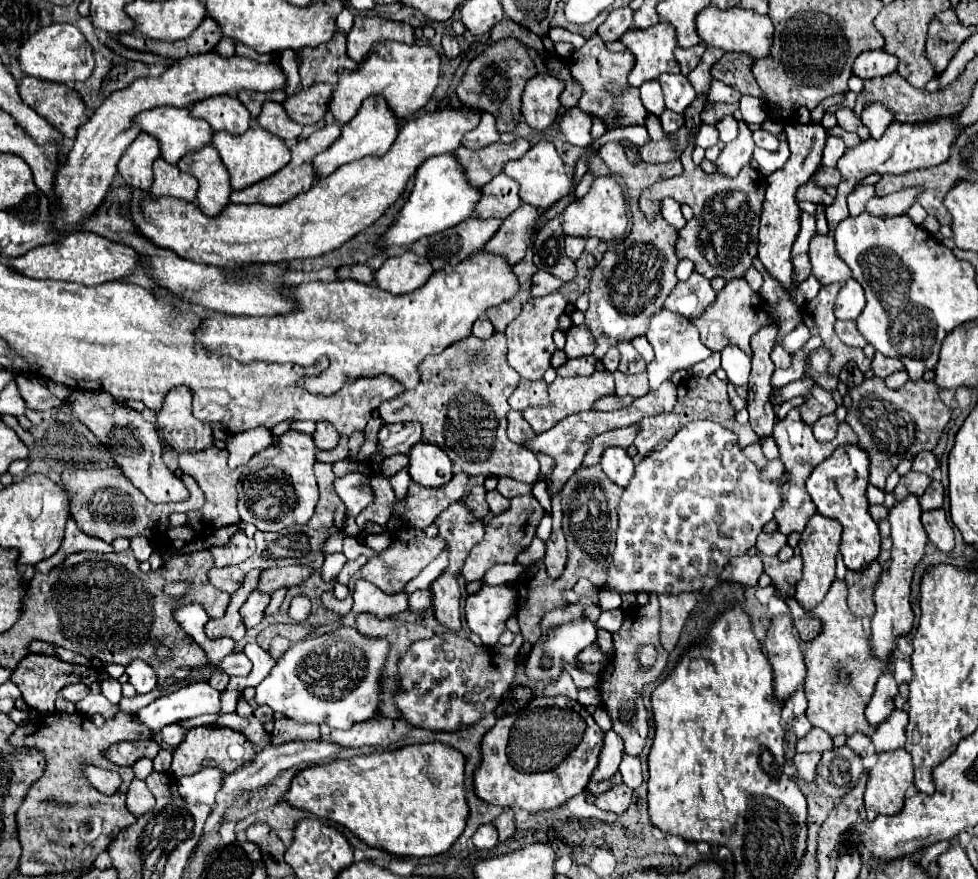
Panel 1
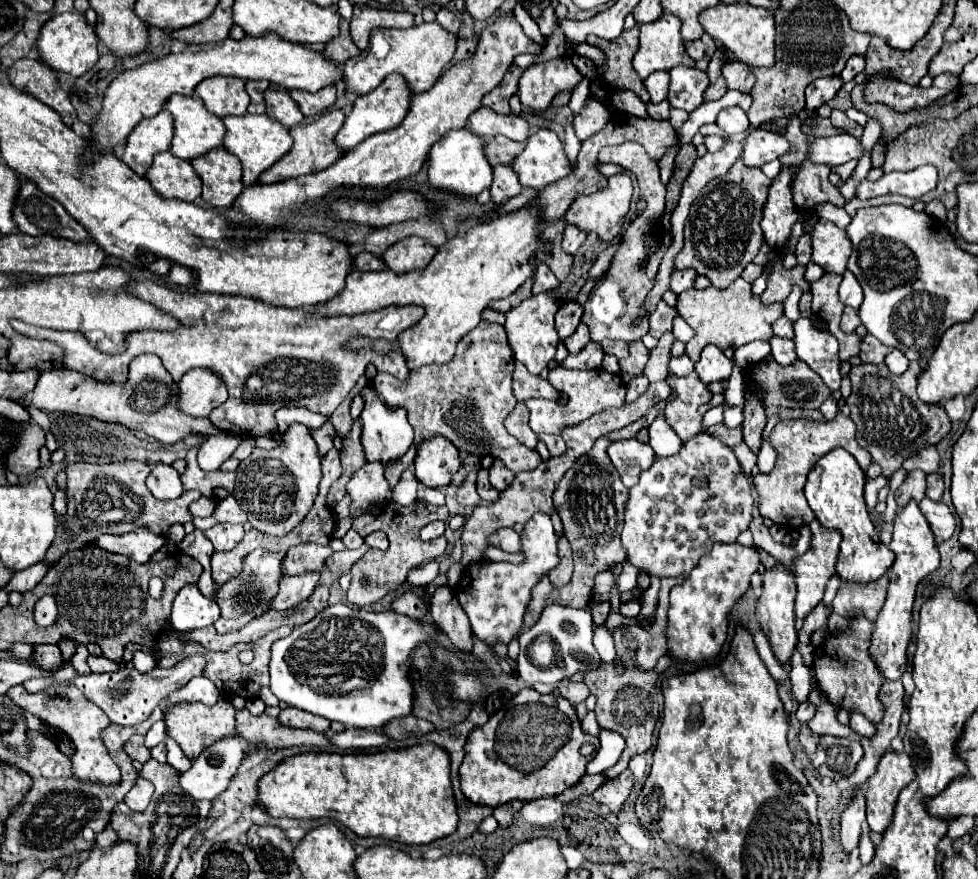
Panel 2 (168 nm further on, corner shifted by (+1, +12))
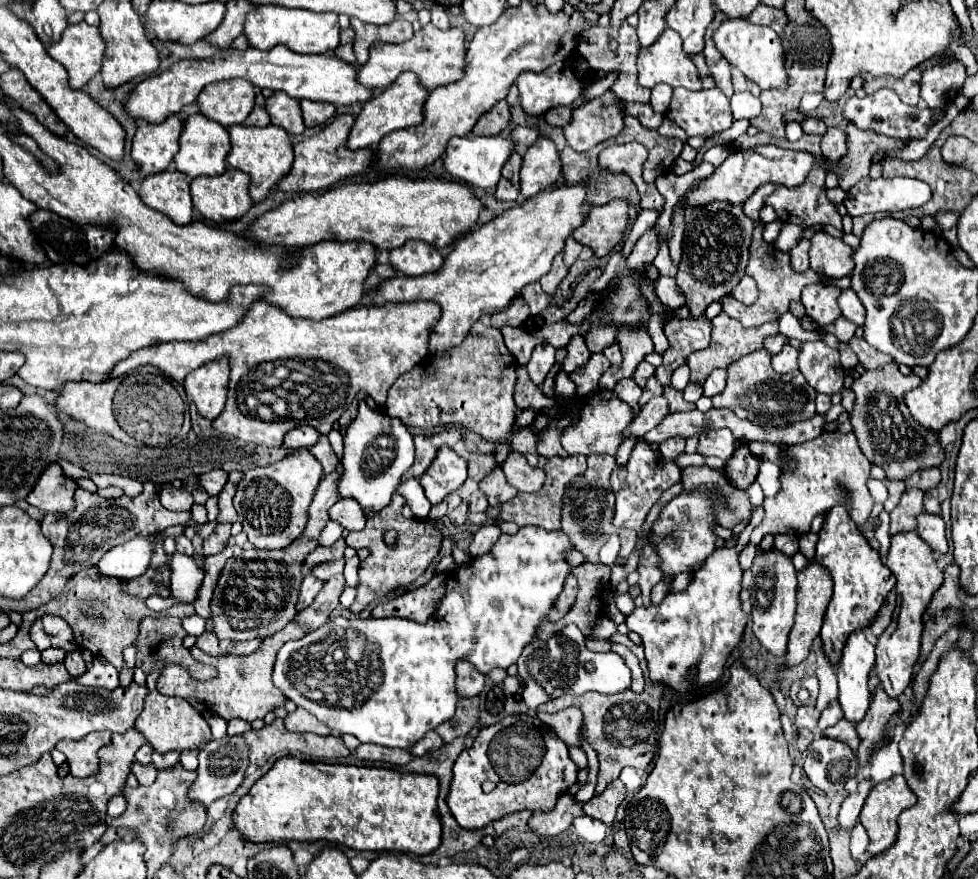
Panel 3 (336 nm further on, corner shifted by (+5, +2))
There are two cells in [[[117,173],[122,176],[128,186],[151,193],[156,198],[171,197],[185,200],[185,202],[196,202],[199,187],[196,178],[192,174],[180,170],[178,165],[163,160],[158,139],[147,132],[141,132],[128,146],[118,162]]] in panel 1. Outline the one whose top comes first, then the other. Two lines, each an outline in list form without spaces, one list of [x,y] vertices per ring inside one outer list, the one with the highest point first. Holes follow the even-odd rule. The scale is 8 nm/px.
[[[141,132],[120,158],[117,173],[128,186],[149,193],[153,184],[153,164],[158,157],[161,157],[158,139]]]
[[[162,157],[153,164],[153,184],[149,193],[156,198],[171,197],[185,202],[196,202],[199,184],[192,174],[180,170]]]

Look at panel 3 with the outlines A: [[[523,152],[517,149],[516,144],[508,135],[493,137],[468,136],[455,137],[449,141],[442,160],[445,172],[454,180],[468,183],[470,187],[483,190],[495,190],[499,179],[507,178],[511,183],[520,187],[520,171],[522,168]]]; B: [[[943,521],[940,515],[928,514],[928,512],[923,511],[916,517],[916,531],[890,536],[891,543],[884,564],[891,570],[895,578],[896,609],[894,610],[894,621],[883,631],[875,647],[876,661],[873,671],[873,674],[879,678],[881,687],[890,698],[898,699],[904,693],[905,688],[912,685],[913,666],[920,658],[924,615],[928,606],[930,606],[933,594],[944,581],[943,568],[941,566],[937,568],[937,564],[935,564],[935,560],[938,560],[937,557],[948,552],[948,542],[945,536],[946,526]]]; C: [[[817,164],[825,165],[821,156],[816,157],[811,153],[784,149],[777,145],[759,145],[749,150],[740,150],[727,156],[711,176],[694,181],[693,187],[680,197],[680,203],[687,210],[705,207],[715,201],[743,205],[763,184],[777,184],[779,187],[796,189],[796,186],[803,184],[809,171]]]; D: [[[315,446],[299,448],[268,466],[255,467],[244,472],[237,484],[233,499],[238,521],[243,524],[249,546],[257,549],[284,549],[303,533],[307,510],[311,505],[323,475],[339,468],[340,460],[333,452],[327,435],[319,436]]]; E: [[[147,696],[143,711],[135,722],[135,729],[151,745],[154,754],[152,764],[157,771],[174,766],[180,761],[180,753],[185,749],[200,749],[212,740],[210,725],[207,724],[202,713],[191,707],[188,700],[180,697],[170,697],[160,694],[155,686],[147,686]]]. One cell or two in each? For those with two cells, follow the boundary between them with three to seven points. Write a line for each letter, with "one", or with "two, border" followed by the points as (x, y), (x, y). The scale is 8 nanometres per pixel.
A: two, border (517, 149), (502, 165), (502, 176)
B: two, border (916, 531), (918, 537), (937, 556)
C: one
D: two, border (309, 449), (308, 451), (318, 461), (324, 474)
E: two, border (154, 752), (175, 749), (179, 753)

